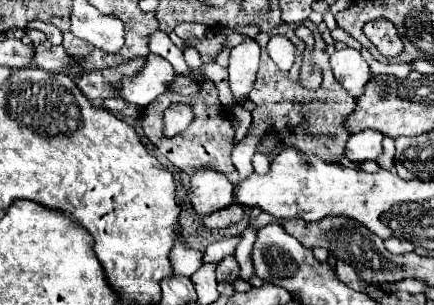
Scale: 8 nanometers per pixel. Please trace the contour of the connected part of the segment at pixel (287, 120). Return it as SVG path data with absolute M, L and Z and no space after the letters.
M259 33L255 37L263 53L261 53L261 65L259 65L253 89L249 93L249 99L255 103L253 127L261 123L267 125L265 135L257 143L257 149L265 155L273 155L273 153L279 153L281 149L295 147L305 155L317 155L325 161L337 163L337 159L343 155L345 141L349 139L349 133L345 131L343 121L355 109L355 99L349 93L345 93L345 89L335 81L331 69L325 69L323 83L317 91L303 89L297 81L301 57L297 57L295 65L289 71L281 71L265 53L265 45L269 43L269 39L271 39L271 33Z

